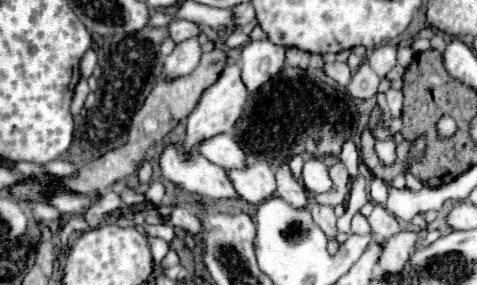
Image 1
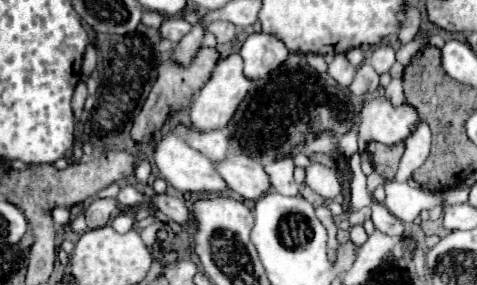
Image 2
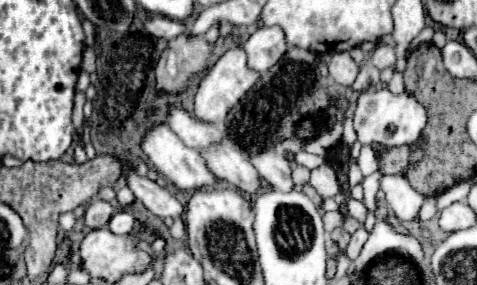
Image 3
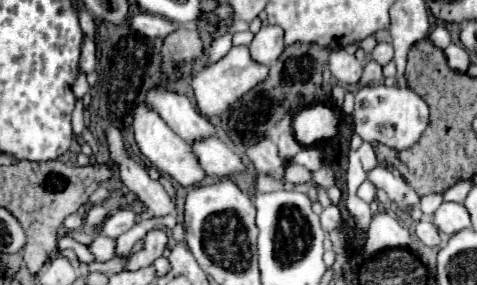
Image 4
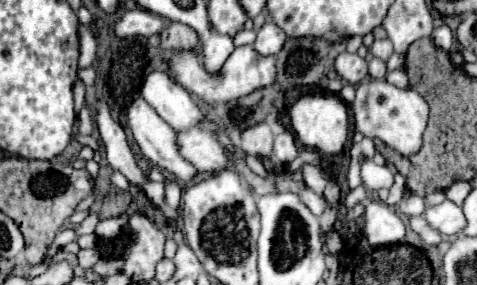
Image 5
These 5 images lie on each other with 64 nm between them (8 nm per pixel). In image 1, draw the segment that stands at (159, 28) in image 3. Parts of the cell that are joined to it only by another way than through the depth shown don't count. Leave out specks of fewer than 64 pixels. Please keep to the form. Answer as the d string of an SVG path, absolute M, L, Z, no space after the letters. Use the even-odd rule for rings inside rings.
M172 20L168 24L168 32L170 32L170 38L176 44L186 40L186 38L190 38L190 36L194 36L194 34L200 34L198 26L194 22L188 22L188 20Z

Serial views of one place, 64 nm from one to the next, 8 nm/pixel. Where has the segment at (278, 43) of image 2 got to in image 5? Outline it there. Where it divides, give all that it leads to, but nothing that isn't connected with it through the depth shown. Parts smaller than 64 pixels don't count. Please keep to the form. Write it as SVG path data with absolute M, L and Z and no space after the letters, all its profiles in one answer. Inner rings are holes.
M266 22L260 30L258 30L258 36L256 36L256 42L254 42L254 50L262 56L276 56L282 48L286 40L286 32L282 28L276 28L276 24L272 22Z

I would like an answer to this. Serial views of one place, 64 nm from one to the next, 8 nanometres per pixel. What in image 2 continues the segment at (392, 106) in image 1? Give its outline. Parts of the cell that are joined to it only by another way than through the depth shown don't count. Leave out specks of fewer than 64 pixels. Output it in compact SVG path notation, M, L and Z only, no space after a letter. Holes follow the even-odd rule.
M392 78L392 82L386 86L386 94L392 100L392 104L400 104L404 100L404 90L402 90L402 80Z

